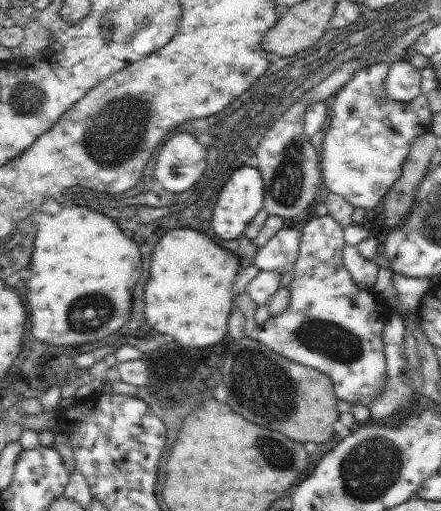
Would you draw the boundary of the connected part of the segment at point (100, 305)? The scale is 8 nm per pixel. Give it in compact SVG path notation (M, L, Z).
M54 200L43 204L39 213L41 220L39 214L35 216L35 251L31 255L31 279L27 285L27 305L35 339L51 345L77 346L103 339L121 329L131 315L131 293L141 277L139 245L129 239L111 217L91 211L91 206L78 206L77 201L72 200L71 207L66 207L65 201Z

